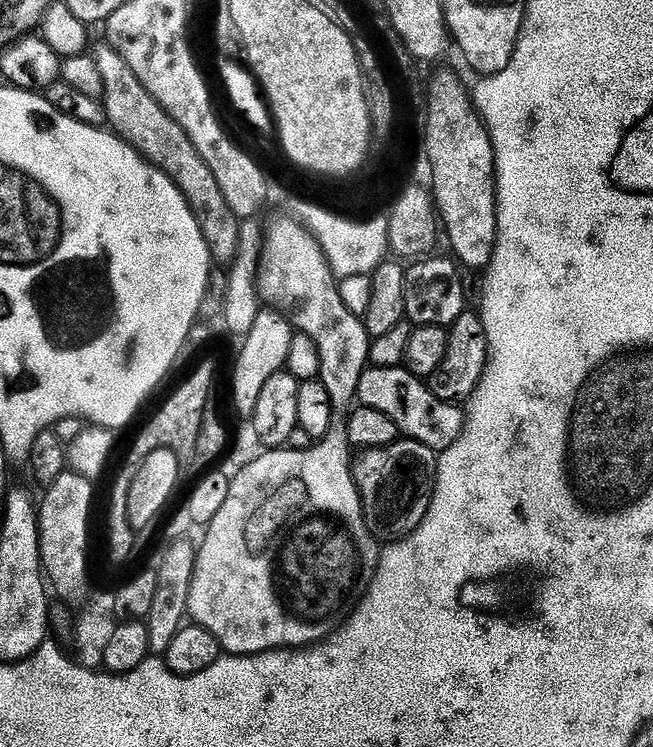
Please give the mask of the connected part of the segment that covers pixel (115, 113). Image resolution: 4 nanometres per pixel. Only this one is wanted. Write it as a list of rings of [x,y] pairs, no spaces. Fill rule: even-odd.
[[[101,46],[94,52],[94,57],[98,73],[102,76],[102,103],[108,116],[107,127],[131,148],[136,149],[148,163],[166,173],[174,186],[182,190],[182,194],[188,199],[188,205],[192,207],[192,213],[198,218],[213,261],[217,265],[231,265],[239,250],[242,220],[234,214],[234,210],[230,210],[210,166],[206,166],[202,154],[194,150],[194,142],[190,142],[186,130],[182,130],[182,126],[178,126],[178,122],[174,122],[174,118],[170,118],[170,114],[166,114],[166,110],[158,106],[158,102],[154,102],[150,90],[146,90],[146,86],[138,82],[134,70],[126,66],[122,54],[118,54],[113,48]]]

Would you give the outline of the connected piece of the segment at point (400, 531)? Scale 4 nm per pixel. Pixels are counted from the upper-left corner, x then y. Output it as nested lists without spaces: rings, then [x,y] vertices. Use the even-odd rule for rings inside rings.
[[[400,438],[397,439],[396,443],[392,444],[392,456],[384,456],[384,460],[393,460],[393,463],[388,464],[387,475],[376,480],[378,490],[374,490],[372,496],[372,509],[374,509],[375,513],[378,513],[378,519],[380,518],[378,532],[381,537],[396,536],[392,538],[403,538],[420,525],[422,518],[426,518],[426,510],[432,501],[437,459],[438,453],[433,448],[422,446],[417,440]]]

